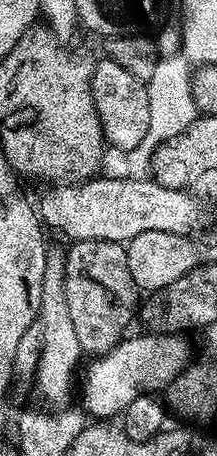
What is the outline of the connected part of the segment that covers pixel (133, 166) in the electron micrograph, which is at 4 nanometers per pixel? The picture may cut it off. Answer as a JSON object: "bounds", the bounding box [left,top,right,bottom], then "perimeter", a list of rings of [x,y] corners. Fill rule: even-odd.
{"bounds":[124,24,200,178],"perimeter":[[[181,24],[164,25],[157,30],[158,35],[156,34],[158,46],[156,69],[150,81],[145,82],[148,91],[148,131],[145,132],[144,139],[136,147],[124,153],[124,159],[126,159],[124,173],[128,177],[145,178],[150,173],[154,152],[168,139],[184,132],[200,115],[194,102],[192,62],[188,60],[182,49]]]}

